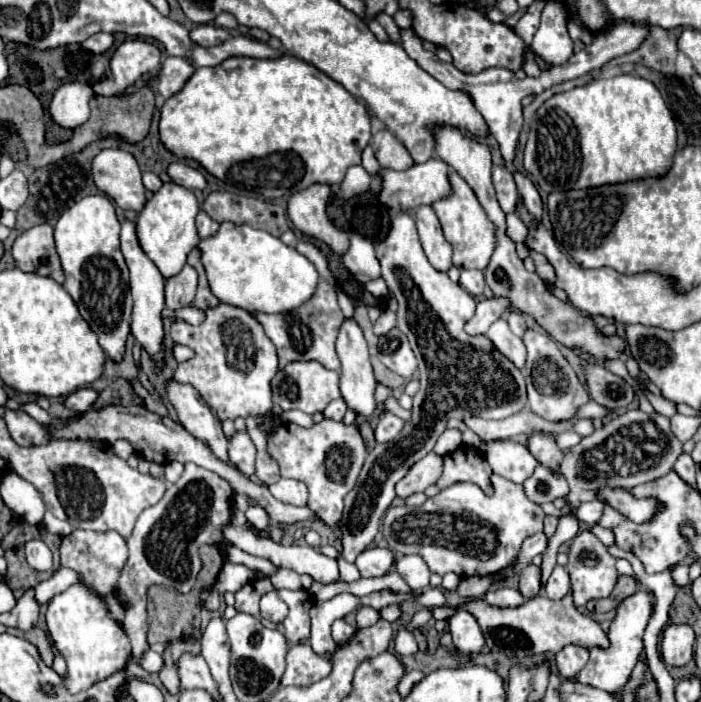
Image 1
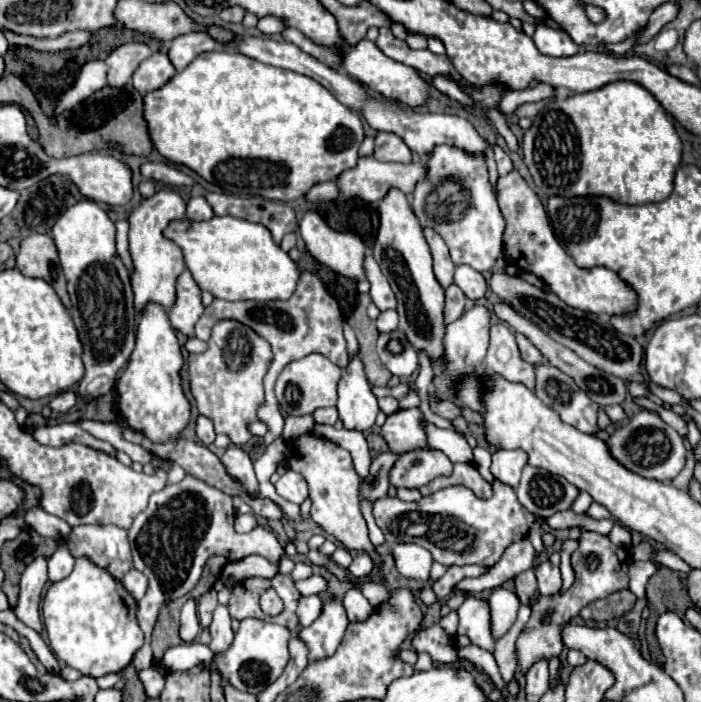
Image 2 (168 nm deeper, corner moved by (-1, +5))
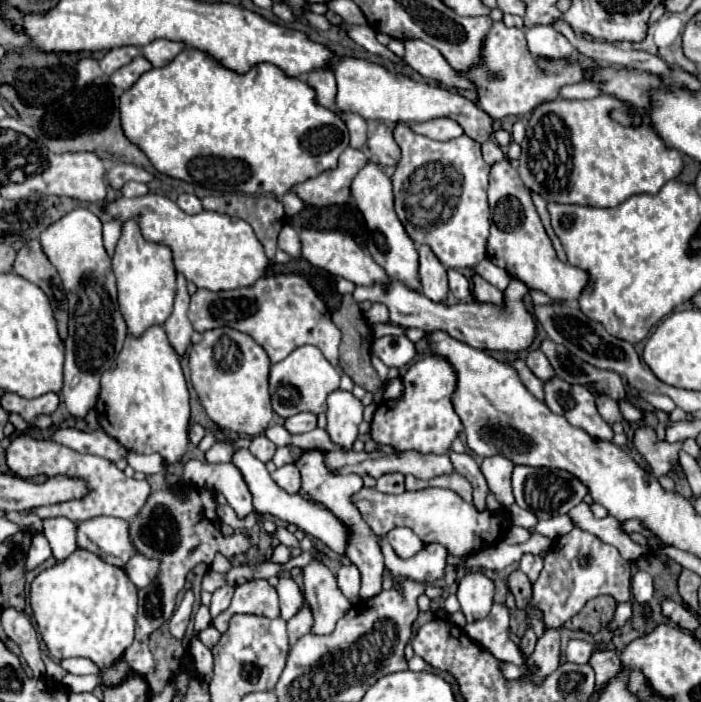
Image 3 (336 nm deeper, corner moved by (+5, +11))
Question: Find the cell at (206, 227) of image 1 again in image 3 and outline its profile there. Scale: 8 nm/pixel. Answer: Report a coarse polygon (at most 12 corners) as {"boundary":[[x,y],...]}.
{"boundary":[[180,194],[176,204],[186,214],[198,214],[202,202],[194,194]]}

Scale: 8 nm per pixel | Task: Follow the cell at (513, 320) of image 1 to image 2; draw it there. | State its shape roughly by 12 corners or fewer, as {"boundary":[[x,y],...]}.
{"boundary":[[516,334],[522,358],[534,366],[542,364],[540,350],[526,336]]}

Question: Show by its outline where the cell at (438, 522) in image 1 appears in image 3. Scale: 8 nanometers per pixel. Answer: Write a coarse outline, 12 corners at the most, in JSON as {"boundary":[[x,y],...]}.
{"boundary":[[448,488],[354,504],[376,536],[408,526],[424,544],[470,556],[506,538],[506,514],[482,512]]}

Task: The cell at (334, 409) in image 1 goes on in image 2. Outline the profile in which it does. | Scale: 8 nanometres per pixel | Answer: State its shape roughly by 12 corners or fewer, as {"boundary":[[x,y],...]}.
{"boundary":[[334,406],[314,410],[314,424],[336,424]]}

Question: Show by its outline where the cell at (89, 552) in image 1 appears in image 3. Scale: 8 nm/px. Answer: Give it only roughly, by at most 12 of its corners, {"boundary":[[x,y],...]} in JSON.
{"boundary":[[112,516],[80,522],[76,540],[122,568],[134,552],[128,524]]}

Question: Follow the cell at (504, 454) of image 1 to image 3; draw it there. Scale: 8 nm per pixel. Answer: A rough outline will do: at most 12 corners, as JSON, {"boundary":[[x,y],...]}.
{"boundary":[[502,454],[484,458],[480,470],[506,508],[514,504],[510,486],[514,464]]}

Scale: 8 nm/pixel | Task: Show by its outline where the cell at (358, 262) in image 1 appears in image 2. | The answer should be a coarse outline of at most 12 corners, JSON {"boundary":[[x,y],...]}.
{"boundary":[[368,254],[364,268],[372,302],[396,310],[396,296],[376,260]]}

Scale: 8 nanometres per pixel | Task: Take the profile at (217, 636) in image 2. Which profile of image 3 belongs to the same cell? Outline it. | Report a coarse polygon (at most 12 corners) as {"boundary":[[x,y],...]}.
{"boundary":[[228,584],[212,594],[210,614],[216,618],[230,606],[234,586]]}

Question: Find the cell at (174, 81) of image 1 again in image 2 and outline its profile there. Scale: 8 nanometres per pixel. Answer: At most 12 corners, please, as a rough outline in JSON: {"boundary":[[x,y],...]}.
{"boundary":[[152,54],[138,66],[132,86],[140,94],[164,86],[176,70],[168,56]]}

